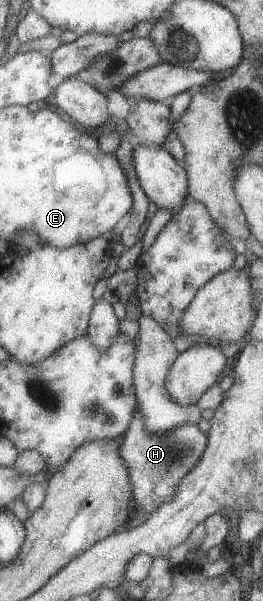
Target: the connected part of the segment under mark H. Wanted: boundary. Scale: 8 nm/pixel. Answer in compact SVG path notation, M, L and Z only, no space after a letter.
M133 406L131 421L128 423L118 447L120 460L124 463L131 484L131 495L135 508L140 508L142 512L149 515L157 506L172 498L176 487L187 472L200 460L207 445L207 434L203 434L196 423L180 423L170 430L161 433L149 433L143 414L139 411L139 406Z

